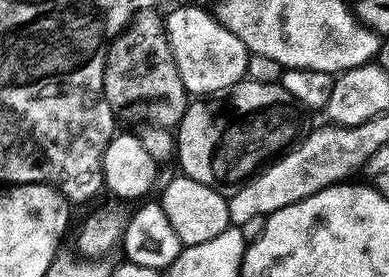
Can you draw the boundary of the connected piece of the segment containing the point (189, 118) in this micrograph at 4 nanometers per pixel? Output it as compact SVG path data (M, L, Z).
M245 79L225 89L222 95L208 100L193 100L174 130L174 153L178 161L180 157L179 172L198 183L206 183L219 193L231 195L241 185L257 177L263 169L279 161L289 149L300 144L306 133L304 116L305 110L280 83L271 85Z

